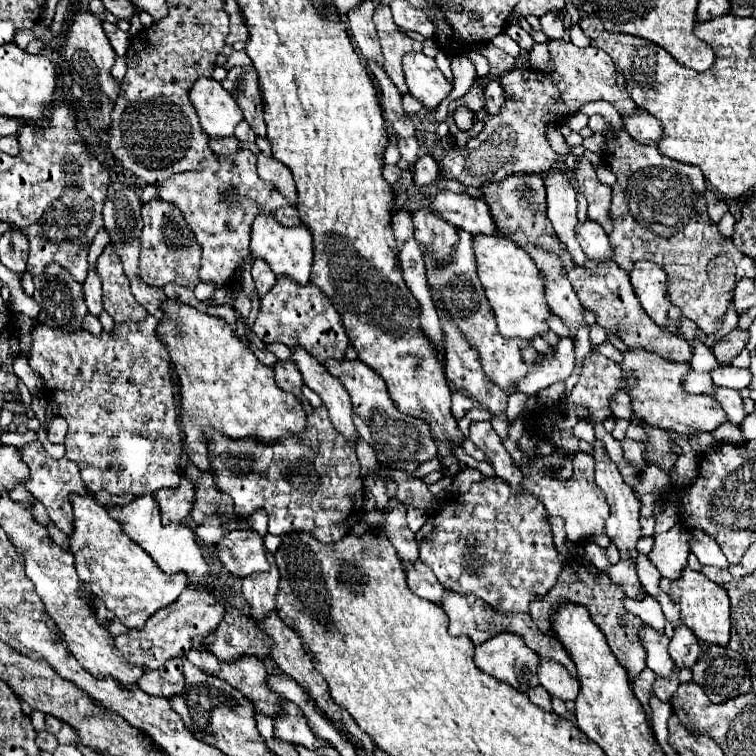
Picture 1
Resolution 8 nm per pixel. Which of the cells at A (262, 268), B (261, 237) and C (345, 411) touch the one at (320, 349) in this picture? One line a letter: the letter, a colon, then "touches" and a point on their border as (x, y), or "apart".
A: touches (270, 289)
B: touches (293, 280)
C: touches (308, 352)

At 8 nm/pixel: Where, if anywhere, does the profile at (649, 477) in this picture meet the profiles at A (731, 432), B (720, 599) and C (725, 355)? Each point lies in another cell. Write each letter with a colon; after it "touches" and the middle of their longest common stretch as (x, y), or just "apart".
A: apart
B: apart
C: apart

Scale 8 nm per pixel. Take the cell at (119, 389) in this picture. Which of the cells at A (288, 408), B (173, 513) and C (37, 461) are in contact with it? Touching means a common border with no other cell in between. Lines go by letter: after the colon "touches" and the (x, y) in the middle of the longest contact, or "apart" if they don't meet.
A: touches (175, 382)
B: touches (168, 487)
C: touches (79, 472)

